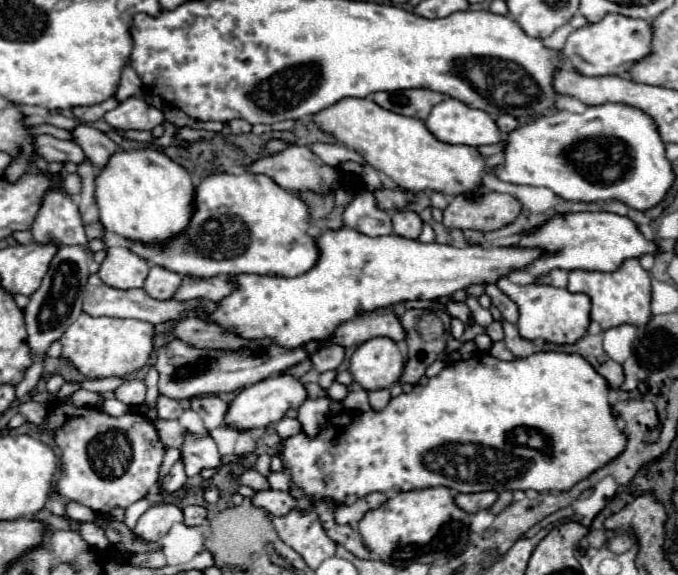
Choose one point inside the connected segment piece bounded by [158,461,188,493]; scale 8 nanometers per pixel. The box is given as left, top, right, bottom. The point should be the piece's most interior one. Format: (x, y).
(176, 478)

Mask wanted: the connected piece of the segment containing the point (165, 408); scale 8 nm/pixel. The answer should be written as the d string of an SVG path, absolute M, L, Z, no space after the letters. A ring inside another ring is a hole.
M160 395L156 399L156 411L158 411L160 419L178 419L180 413L182 413L182 407L180 407L180 403L176 399Z

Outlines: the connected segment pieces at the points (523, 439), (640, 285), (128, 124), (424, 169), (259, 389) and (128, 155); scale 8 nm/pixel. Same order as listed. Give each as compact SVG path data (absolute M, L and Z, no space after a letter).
M540 351L534 353L530 357L524 359L512 359L512 361L500 361L492 355L474 355L470 359L464 361L456 361L456 363L448 363L436 377L430 377L426 385L414 385L412 391L402 393L398 397L392 397L390 403L376 411L364 411L364 413L336 413L328 419L326 425L320 427L318 435L308 437L304 431L288 437L282 441L282 461L284 461L284 471L290 473L292 477L292 485L290 485L290 495L294 495L296 499L306 497L312 507L316 505L316 501L326 501L332 499L336 505L352 505L356 499L374 493L374 491L410 491L410 489L426 489L426 487L438 487L444 485L448 489L454 489L456 493L480 493L480 491L568 491L572 485L576 485L578 481L586 479L590 473L594 473L596 469L604 467L610 459L614 459L616 455L620 455L624 451L626 445L626 437L624 433L616 427L616 419L610 413L610 401L608 401L608 383L606 379L602 379L602 375L598 375L592 365L580 357L580 355L568 355L568 353L560 353L560 351Z
M626 259L616 271L570 271L568 289L586 293L592 299L590 319L598 321L602 329L618 327L622 323L646 325L652 317L650 313L650 273L642 269L638 259Z
M130 97L122 101L116 109L104 115L104 121L114 129L138 129L138 131L152 131L156 125L164 123L162 109L146 103L144 99Z
M346 97L318 111L312 121L320 131L362 155L368 165L372 165L376 171L386 173L402 189L430 189L448 195L476 195L480 191L480 175L486 169L480 153L468 145L448 145L438 141L420 119L394 115L392 111L378 107L370 99Z
M274 375L260 383L244 387L236 399L230 403L224 423L236 431L250 431L250 429L266 429L270 423L280 421L288 409L298 409L306 401L306 389L300 379L292 375Z
M152 147L116 151L96 175L100 223L124 239L160 243L170 239L170 235L178 235L190 221L190 199L194 199L190 173Z

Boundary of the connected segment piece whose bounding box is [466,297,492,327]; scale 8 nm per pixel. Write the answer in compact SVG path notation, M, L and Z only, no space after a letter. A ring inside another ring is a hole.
M468 297L466 303L468 303L468 307L470 307L470 311L472 311L476 323L480 323L480 325L484 325L484 327L488 327L488 325L492 323L492 315L490 315L490 311L488 311L488 309L482 309L482 307L478 305L476 297Z

